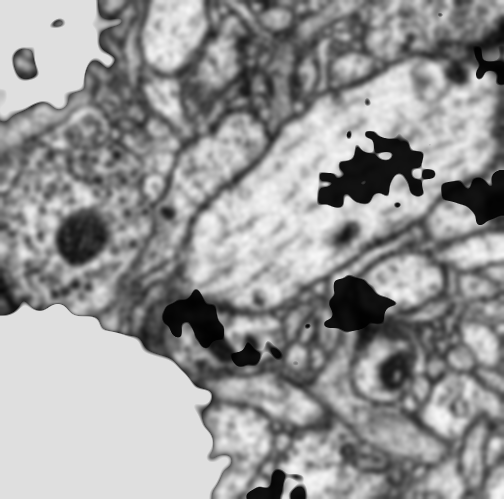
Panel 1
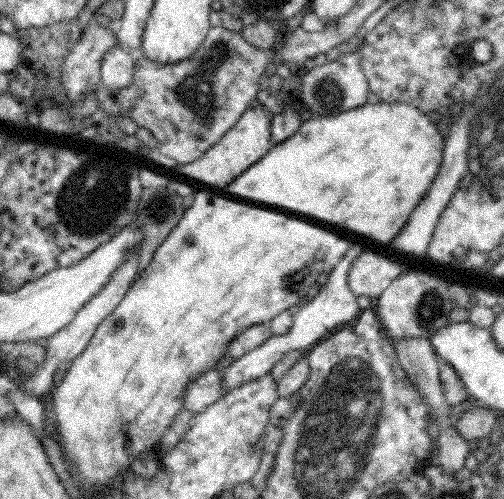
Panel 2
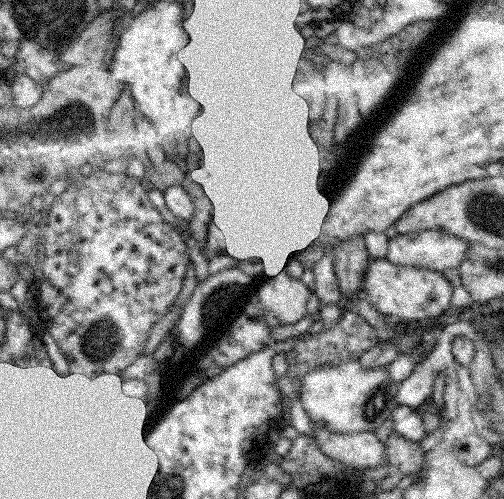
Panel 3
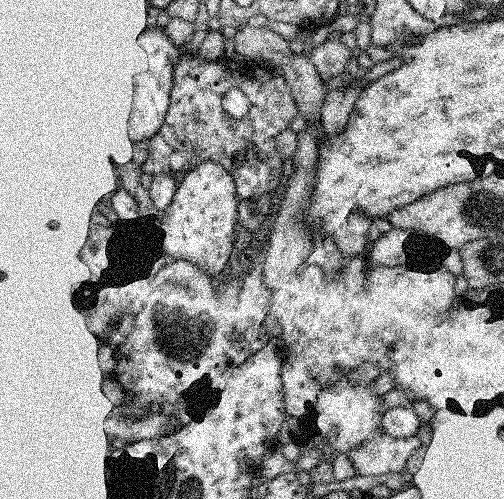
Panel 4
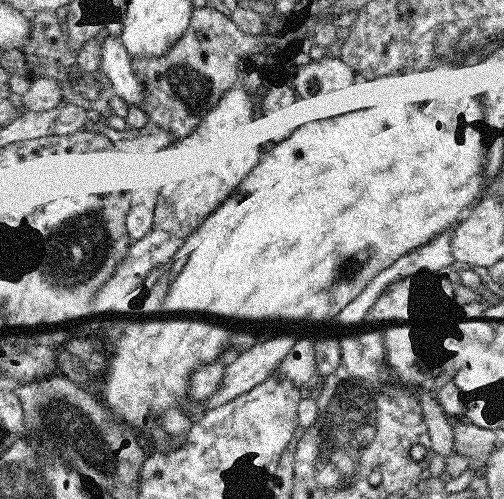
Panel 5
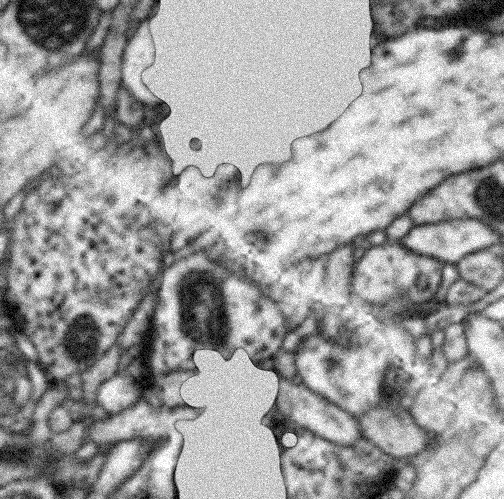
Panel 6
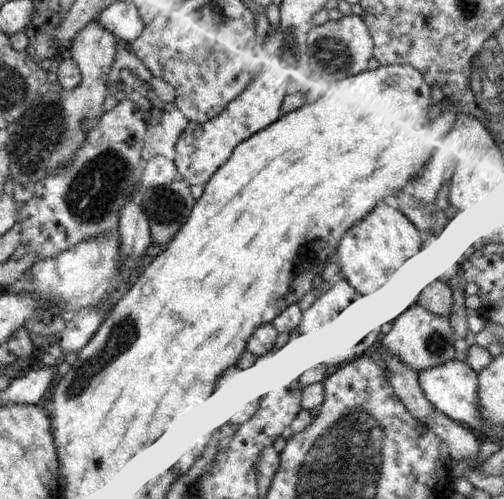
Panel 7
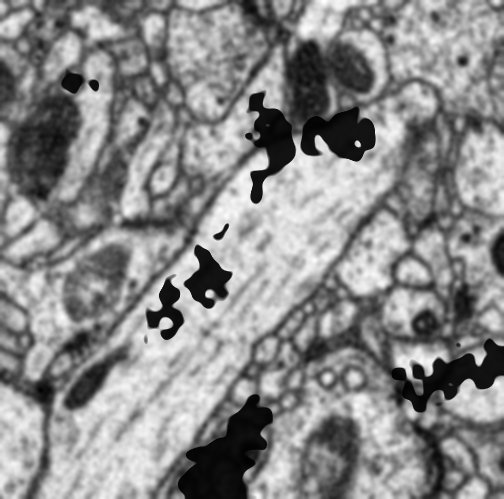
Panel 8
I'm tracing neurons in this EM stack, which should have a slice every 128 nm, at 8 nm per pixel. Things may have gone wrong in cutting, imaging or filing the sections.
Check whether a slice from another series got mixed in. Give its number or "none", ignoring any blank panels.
none

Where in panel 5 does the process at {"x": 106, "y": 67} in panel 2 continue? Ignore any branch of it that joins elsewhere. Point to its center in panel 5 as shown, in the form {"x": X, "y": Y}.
{"x": 115, "y": 61}

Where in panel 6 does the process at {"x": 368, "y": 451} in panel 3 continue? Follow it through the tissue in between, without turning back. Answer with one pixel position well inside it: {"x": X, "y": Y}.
{"x": 297, "y": 401}

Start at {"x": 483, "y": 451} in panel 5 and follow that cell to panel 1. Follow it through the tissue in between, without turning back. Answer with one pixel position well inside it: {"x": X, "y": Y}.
{"x": 386, "y": 427}

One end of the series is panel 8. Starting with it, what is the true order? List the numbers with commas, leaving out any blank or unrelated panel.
8, 7, 2, 5, 1, 6, 3, 4

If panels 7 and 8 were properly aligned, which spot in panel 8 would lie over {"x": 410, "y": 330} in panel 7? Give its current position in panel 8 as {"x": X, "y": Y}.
{"x": 395, "y": 316}

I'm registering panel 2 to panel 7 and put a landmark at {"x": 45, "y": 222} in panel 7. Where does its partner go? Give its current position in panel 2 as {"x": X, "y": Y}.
{"x": 46, "y": 223}

